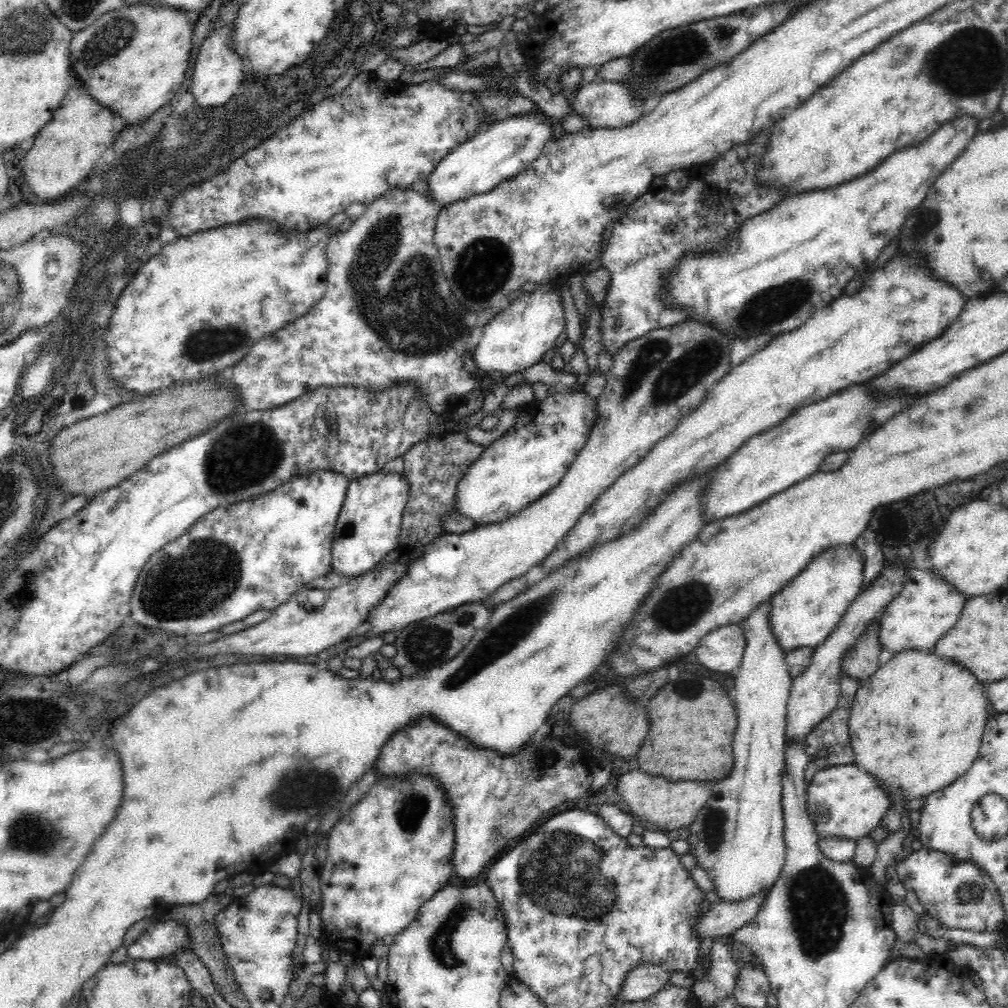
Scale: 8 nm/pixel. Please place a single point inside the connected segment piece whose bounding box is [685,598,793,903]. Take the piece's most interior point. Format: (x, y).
(738, 839)

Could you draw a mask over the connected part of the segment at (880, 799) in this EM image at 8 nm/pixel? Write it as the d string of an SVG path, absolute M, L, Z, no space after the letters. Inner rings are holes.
M854 764L838 765L819 770L807 784L806 808L814 823L818 838L856 839L866 837L879 826L880 819L888 810L888 794L877 778L868 770Z

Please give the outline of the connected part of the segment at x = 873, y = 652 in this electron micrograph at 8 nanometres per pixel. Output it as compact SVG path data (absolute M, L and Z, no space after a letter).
M876 621L865 628L854 646L844 656L840 664L841 674L848 675L856 681L864 679L868 681L881 666L878 663L880 652L878 621Z

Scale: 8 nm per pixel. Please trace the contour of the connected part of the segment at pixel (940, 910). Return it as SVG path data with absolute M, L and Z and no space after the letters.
M923 847L895 863L894 869L906 890L914 892L926 914L938 920L944 928L950 930L960 928L974 932L1003 932L1005 912L1002 897L992 877L976 864L970 861L956 861L952 855Z

